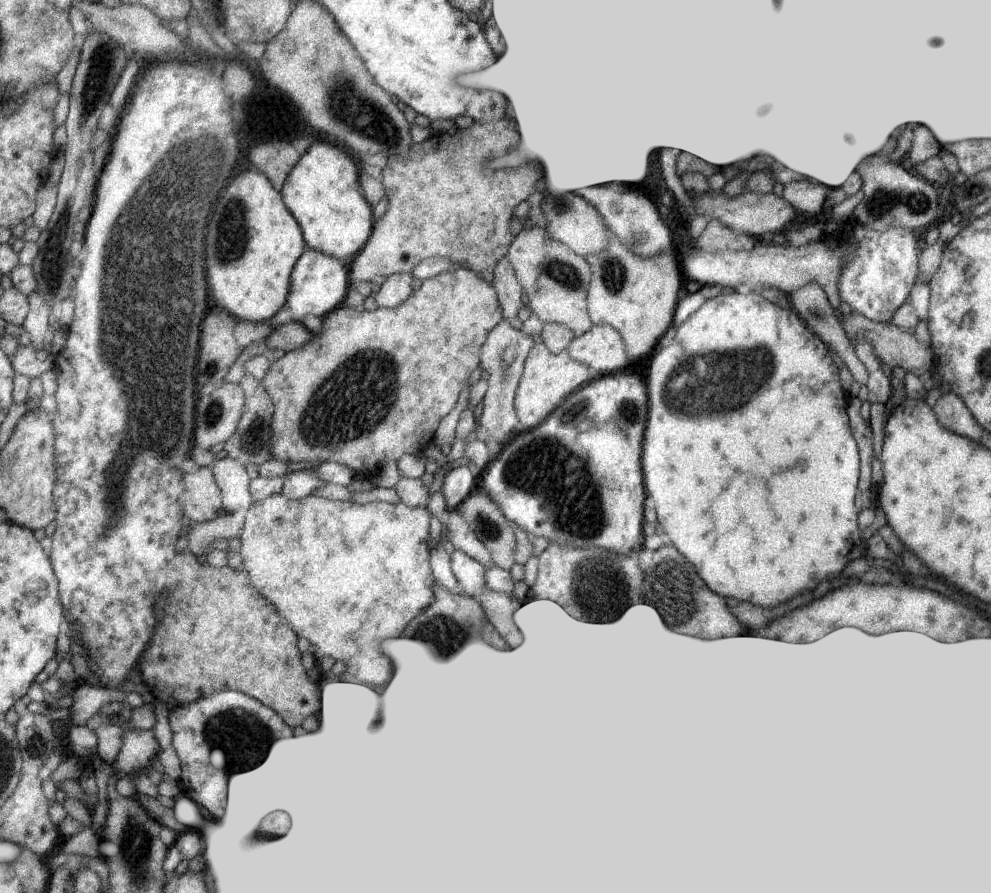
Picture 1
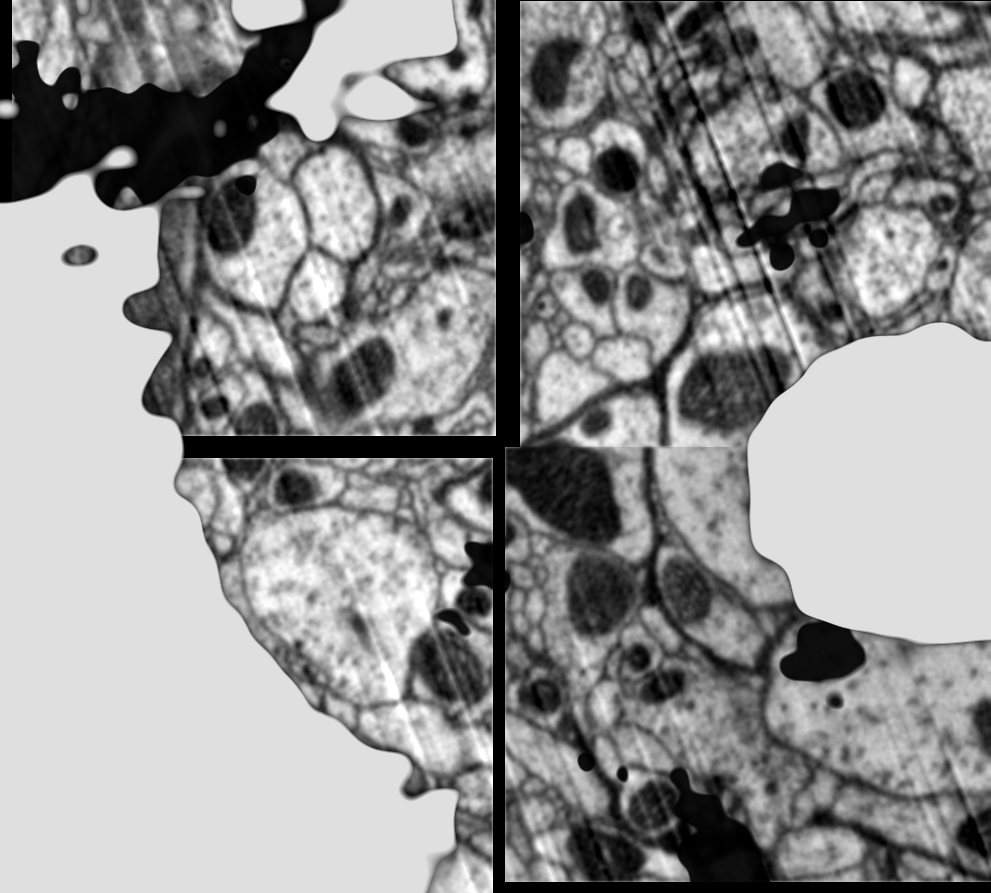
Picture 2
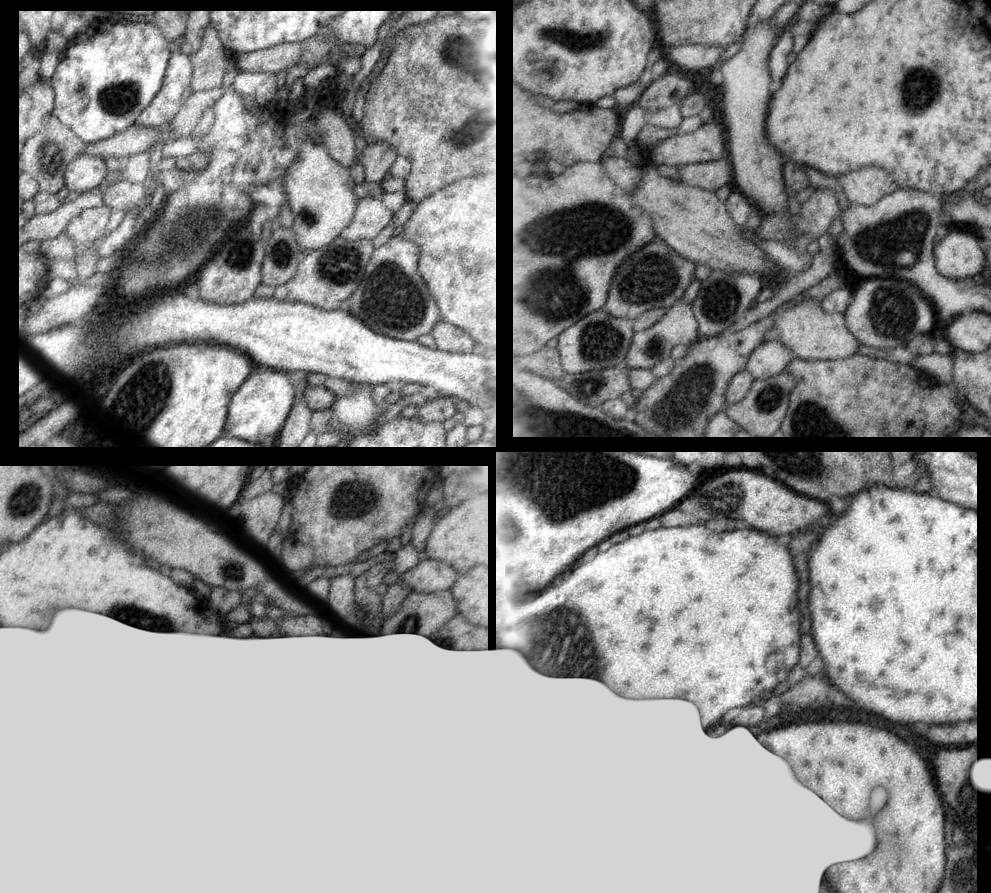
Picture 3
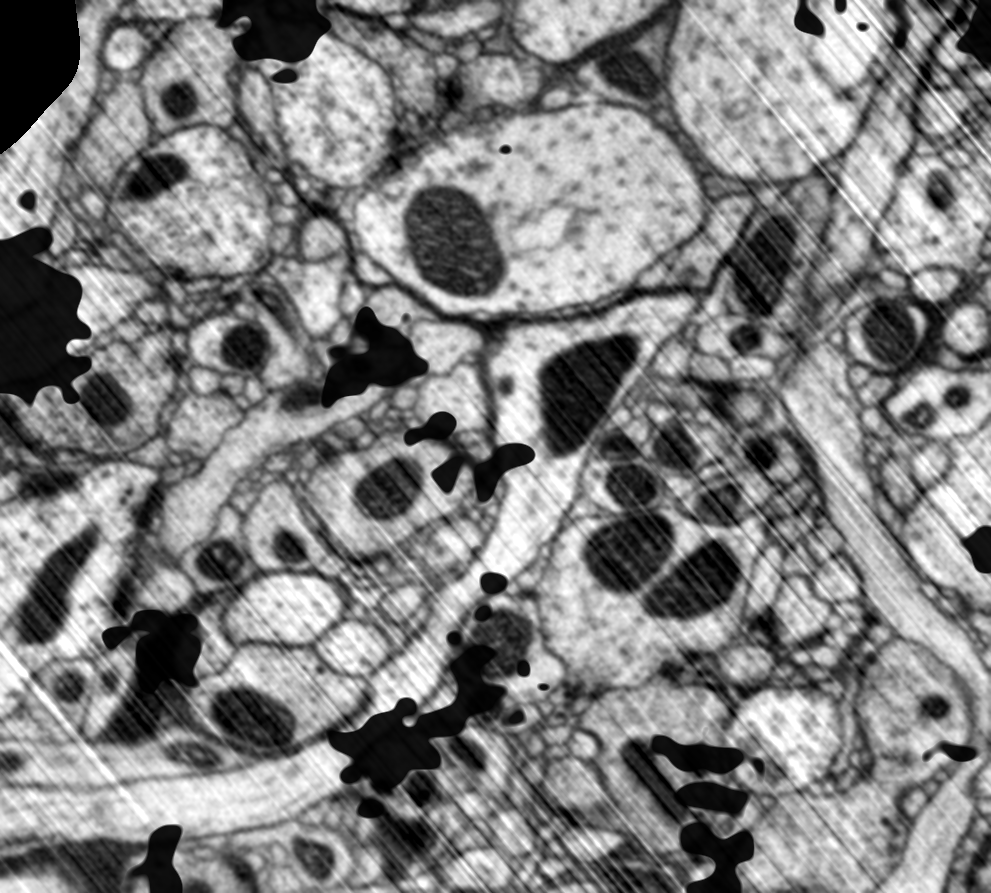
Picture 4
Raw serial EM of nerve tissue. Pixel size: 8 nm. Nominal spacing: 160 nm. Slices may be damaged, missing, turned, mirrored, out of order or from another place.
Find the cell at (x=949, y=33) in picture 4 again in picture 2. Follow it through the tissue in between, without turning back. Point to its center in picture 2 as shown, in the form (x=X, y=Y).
(x=928, y=869)

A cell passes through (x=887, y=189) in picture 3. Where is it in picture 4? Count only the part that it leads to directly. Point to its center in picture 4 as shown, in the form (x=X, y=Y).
(x=929, y=464)

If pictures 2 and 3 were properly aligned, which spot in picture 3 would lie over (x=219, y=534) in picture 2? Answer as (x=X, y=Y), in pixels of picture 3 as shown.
(x=386, y=199)

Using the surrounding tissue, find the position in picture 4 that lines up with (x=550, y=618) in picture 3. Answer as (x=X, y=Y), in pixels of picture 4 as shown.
(x=473, y=281)

